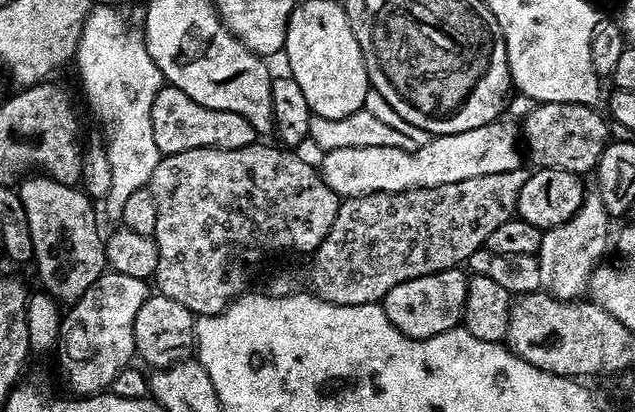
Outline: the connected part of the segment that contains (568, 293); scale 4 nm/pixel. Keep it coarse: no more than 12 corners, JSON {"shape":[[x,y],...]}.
{"shape":[[584,194],[569,221],[544,230],[542,290],[582,300],[606,256],[609,216]]}

